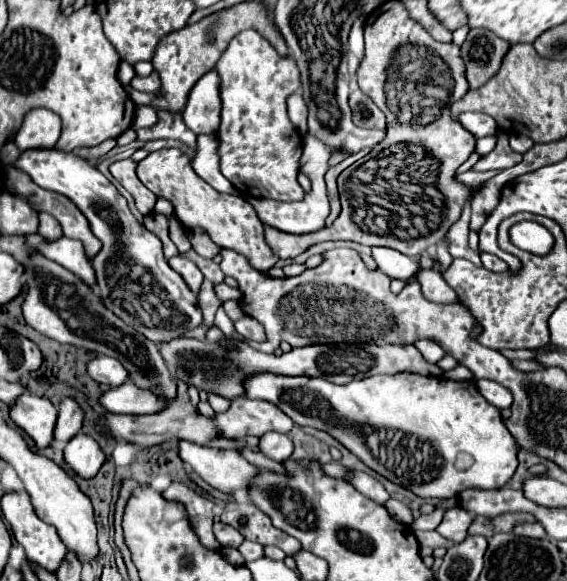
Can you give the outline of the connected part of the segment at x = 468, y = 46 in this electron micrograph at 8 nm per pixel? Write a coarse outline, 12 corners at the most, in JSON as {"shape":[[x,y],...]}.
{"shape":[[471,28],[461,46],[471,88],[501,66],[509,44],[487,28]]}

